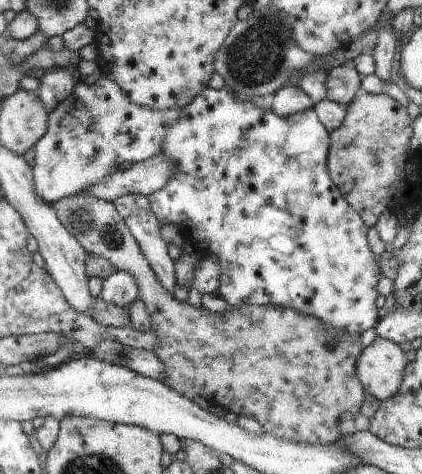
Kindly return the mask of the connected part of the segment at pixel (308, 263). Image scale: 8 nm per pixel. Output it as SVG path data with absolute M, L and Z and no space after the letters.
M206 87L200 91L200 93L186 107L184 107L181 112L181 118L169 127L169 133L163 142L163 151L161 153L166 154L171 159L171 162L175 165L175 171L171 175L169 182L165 184L163 188L157 192L147 195L147 198L150 202L151 211L157 217L158 221L178 227L184 237L188 237L188 239L195 243L195 247L200 247L200 249L202 249L202 253L205 255L212 254L214 257L218 258L221 275L219 288L216 292L220 294L230 306L240 307L242 304L258 304L261 306L267 306L274 304L275 306L281 308L294 307L296 311L300 311L300 313L303 314L320 317L324 323L331 325L334 329L342 329L346 336L356 338L360 337L360 335L362 335L362 333L364 333L367 329L370 329L370 327L375 327L379 321L378 309L374 302L376 301L376 297L379 295L378 290L376 290L376 286L382 275L379 263L377 262L378 257L376 257L375 253L371 250L370 244L367 240L367 231L369 230L369 227L364 223L362 216L346 201L346 199L344 199L344 197L342 197L341 191L335 186L335 183L330 179L329 173L327 172L327 157L330 147L329 134L330 133L324 125L322 125L320 119L318 119L316 110L313 107L295 113L294 115L289 115L288 117L280 117L269 110L264 111L264 113L261 112L260 108L251 103L250 100L243 100L242 98L239 98L234 92L230 91L230 89L227 89L226 87L223 87L221 90Z

